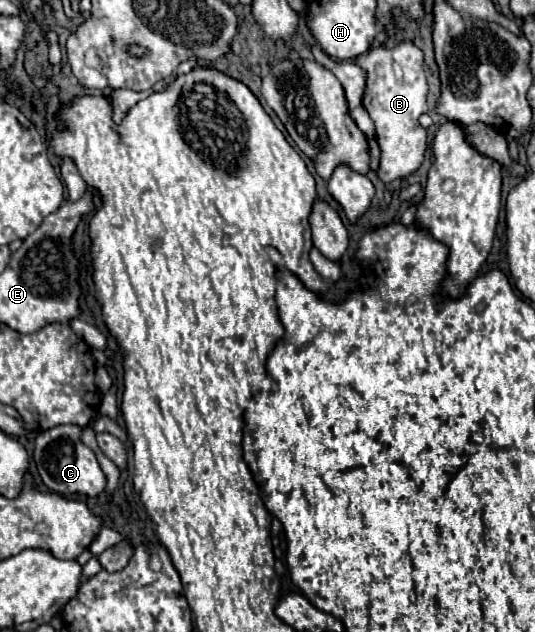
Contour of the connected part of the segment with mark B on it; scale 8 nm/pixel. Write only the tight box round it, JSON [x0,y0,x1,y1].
[355,43,427,183]

